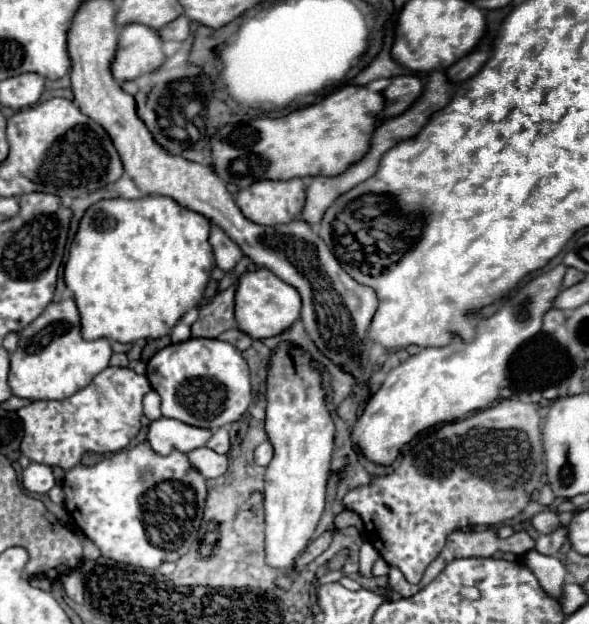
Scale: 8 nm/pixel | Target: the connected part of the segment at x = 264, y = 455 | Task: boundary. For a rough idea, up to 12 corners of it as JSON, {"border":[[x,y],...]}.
{"border":[[263,442],[255,448],[255,462],[267,466],[273,458],[273,446]]}

